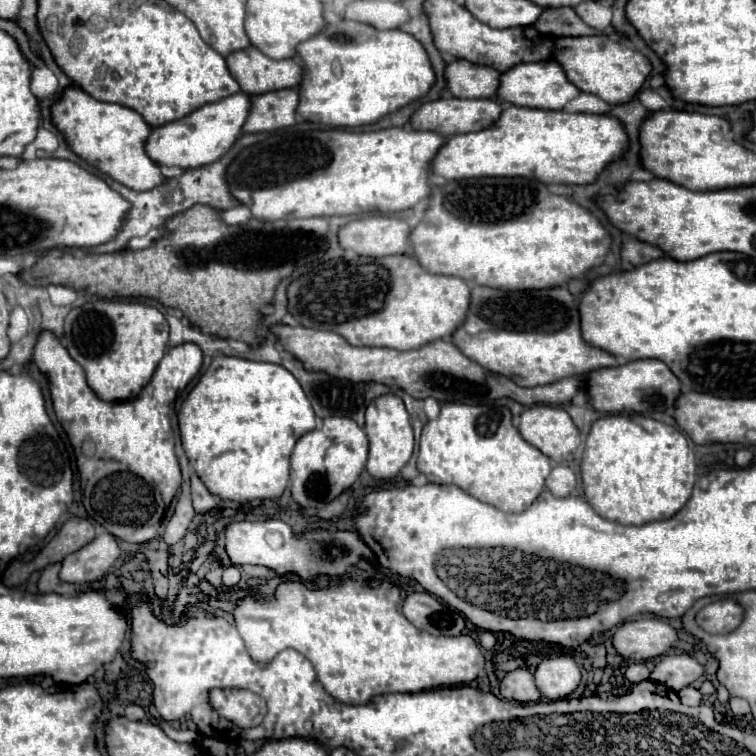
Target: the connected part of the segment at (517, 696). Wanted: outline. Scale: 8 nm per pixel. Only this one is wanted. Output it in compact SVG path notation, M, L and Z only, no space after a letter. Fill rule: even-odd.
M524 668L508 672L504 676L504 680L500 682L500 694L506 700L516 700L516 702L538 702L540 700L540 690L536 688L532 674Z

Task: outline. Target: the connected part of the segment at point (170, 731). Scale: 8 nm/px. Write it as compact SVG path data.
M160 722L160 726L164 728L164 732L166 732L170 738L174 738L174 740L178 740L178 742L194 742L194 740L198 740L198 732L192 732L192 730L176 730L176 728L172 728L170 724L162 724L162 722Z

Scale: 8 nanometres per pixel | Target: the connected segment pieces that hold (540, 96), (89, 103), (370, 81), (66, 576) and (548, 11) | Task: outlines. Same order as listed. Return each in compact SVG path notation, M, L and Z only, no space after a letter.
M542 60L532 64L516 64L508 72L500 74L500 92L496 92L496 102L510 102L514 106L528 106L528 108L546 108L546 110L562 110L566 102L576 98L580 90L570 84L564 76L564 70L554 60Z
M76 86L64 88L62 96L52 104L52 124L62 132L66 144L90 166L118 180L132 190L150 190L164 182L160 166L144 152L144 140L152 132L144 118L120 104L100 102Z
M342 20L338 24L326 24L324 32L300 42L296 56L304 64L304 84L300 84L300 108L298 116L314 124L334 128L354 128L372 124L378 118L402 108L404 104L424 96L434 84L434 72L422 44L402 30L376 30L368 24Z
M108 532L96 536L90 544L80 548L74 554L68 554L62 560L60 578L72 584L94 582L110 572L114 562L120 558L122 550L116 544L116 538Z
M544 8L534 28L542 34L554 36L590 36L598 30L586 26L572 8Z

